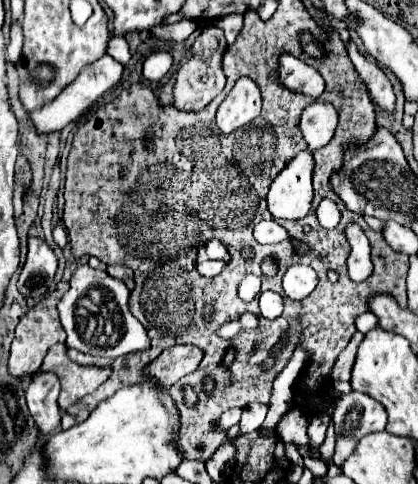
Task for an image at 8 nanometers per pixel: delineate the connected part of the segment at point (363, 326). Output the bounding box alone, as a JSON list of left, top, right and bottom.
[357,312,377,332]

